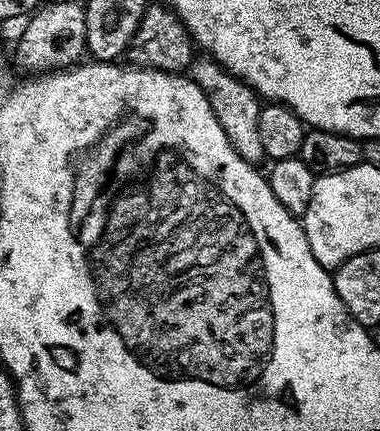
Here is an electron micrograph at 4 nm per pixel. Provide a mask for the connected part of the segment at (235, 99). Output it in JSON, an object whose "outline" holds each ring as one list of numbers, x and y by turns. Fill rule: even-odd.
{"outline":[[211,57,193,58,187,74,196,82,198,89,202,89,202,93,206,93,206,97,210,101,210,109,214,109,214,117,218,117,218,125,222,125,222,133,226,133,232,148,247,163,259,164,265,158,265,153,261,134,258,131,262,100,255,89,246,85,238,77,234,77,221,63]]}

